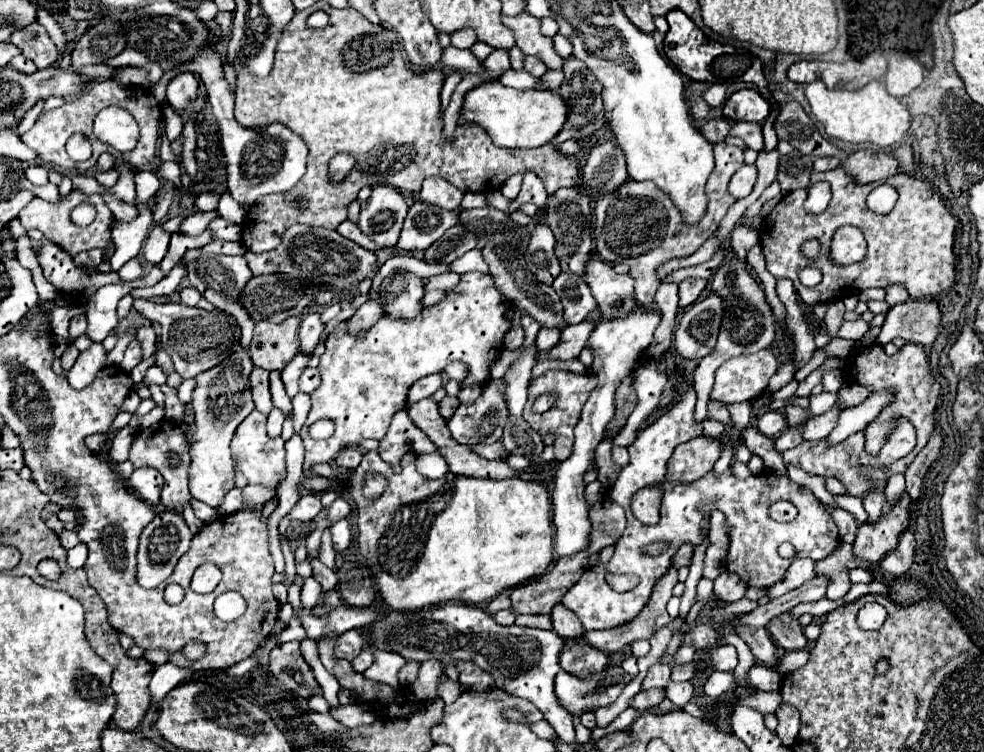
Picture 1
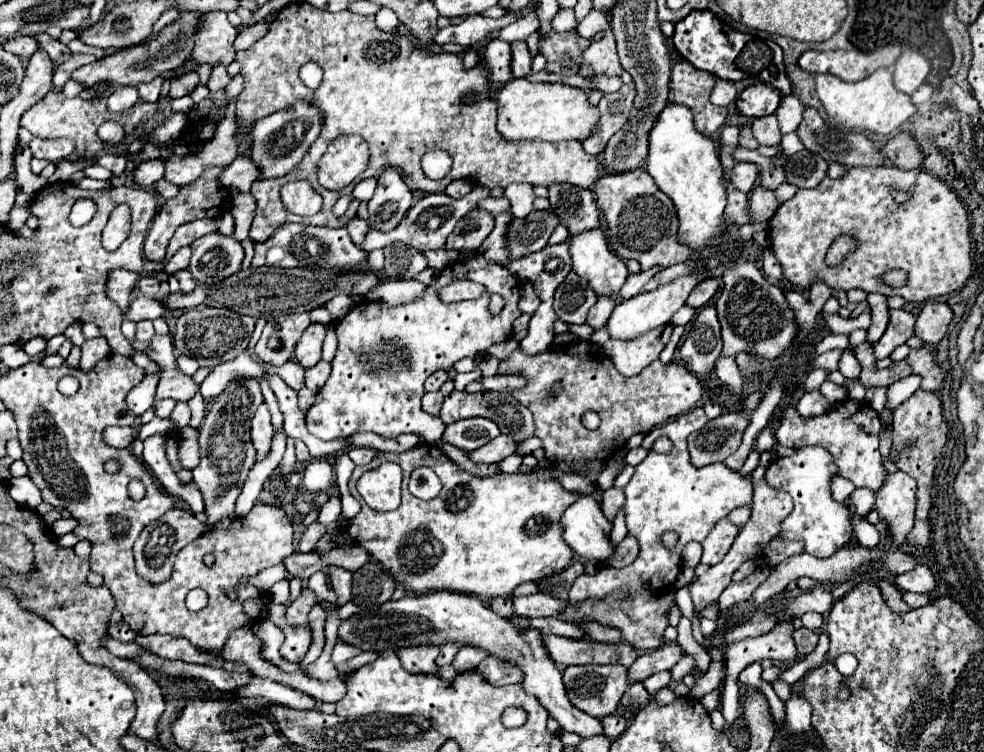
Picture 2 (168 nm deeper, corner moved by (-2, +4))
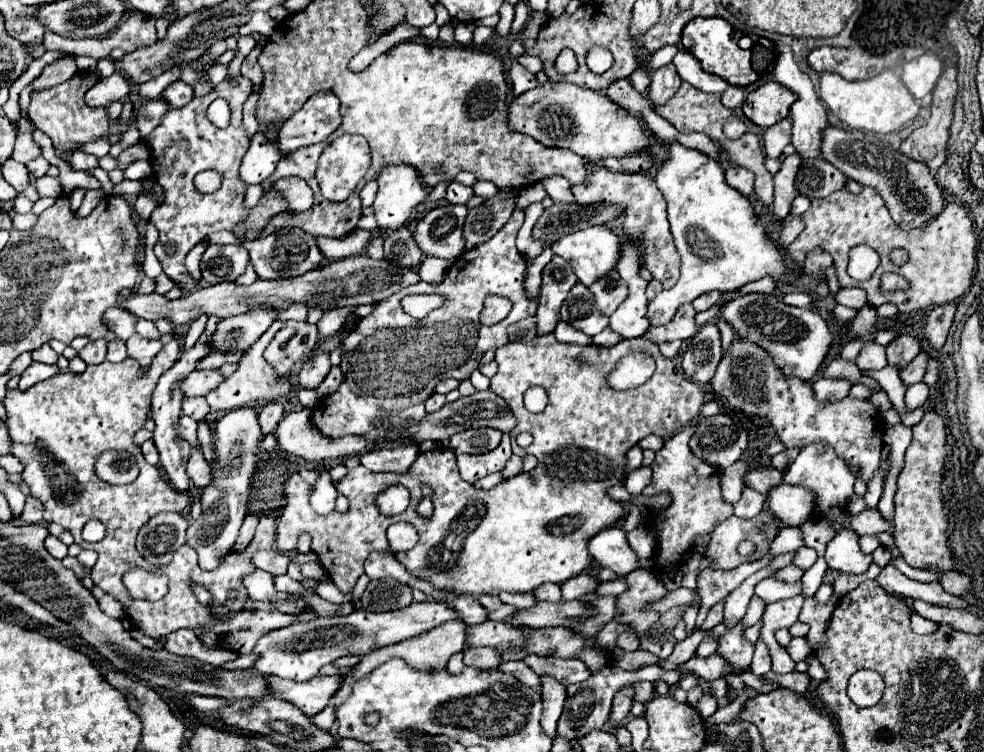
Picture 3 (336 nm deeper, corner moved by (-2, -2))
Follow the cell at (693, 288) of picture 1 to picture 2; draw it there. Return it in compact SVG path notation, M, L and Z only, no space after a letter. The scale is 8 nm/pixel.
M707 278L703 282L699 282L693 292L689 294L687 298L687 306L691 308L701 308L705 306L715 294L717 294L717 288L719 288L719 280L717 278Z

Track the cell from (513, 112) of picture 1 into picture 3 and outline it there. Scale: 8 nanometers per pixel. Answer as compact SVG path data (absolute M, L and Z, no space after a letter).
M547 82L523 92L509 104L509 128L535 138L553 148L567 148L583 158L621 158L631 152L651 148L653 156L663 158L663 146L653 138L643 122L621 110L615 102L595 90L585 90L569 82Z

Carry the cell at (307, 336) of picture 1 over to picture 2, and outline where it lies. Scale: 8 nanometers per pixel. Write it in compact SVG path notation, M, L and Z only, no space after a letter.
M311 324L305 330L303 338L299 340L299 344L295 348L295 358L297 358L297 362L305 370L311 368L311 366L315 366L321 360L321 344L323 344L325 332L327 332L327 326L323 326L323 324Z

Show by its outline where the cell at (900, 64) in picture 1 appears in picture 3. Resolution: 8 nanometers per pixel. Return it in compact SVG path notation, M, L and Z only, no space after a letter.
M923 54L907 64L903 64L903 70L901 70L901 80L903 84L909 88L909 92L921 100L925 94L929 94L939 76L941 76L941 60L935 56L935 54Z

